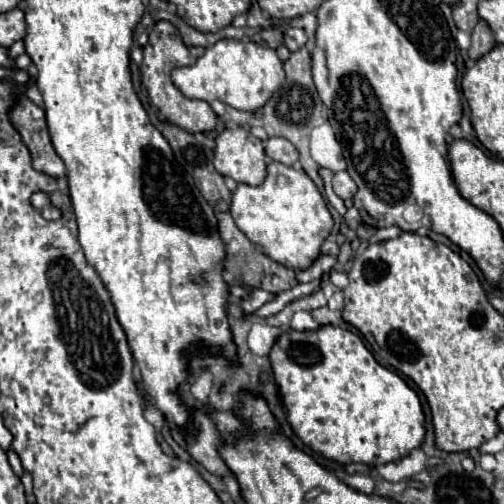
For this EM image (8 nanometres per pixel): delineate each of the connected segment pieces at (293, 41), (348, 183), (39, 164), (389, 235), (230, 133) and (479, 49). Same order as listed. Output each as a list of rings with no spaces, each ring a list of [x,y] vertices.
[[[288,27],[284,31],[284,45],[290,49],[290,51],[298,51],[300,47],[304,47],[304,43],[308,41],[304,29],[298,29],[298,27]]]
[[[338,171],[338,173],[334,173],[332,187],[334,187],[334,193],[336,193],[340,199],[350,199],[350,197],[356,193],[356,183],[350,179],[348,171]]]
[[[22,93],[10,111],[10,119],[32,153],[34,169],[50,177],[66,177],[64,161],[56,155],[50,143],[44,111]]]
[[[396,225],[384,227],[384,229],[378,229],[378,231],[376,231],[376,235],[370,239],[370,243],[380,243],[380,241],[386,241],[386,239],[394,239],[394,237],[398,237],[400,233],[402,233],[402,229],[398,229]]]
[[[244,127],[224,129],[216,137],[214,169],[224,177],[232,177],[236,183],[260,185],[266,177],[264,143]]]
[[[480,19],[478,25],[476,25],[474,31],[472,31],[472,47],[468,49],[468,55],[470,55],[472,59],[480,59],[480,57],[486,55],[494,45],[496,45],[496,41],[494,41],[492,29],[488,27],[486,21]]]

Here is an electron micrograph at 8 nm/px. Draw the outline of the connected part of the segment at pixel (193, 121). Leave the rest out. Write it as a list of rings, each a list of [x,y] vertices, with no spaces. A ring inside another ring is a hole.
[[[158,21],[152,31],[150,31],[150,41],[144,47],[144,61],[140,65],[140,73],[142,73],[142,85],[148,91],[150,103],[158,107],[158,111],[166,117],[166,121],[170,121],[172,125],[178,125],[180,129],[186,129],[188,133],[198,133],[198,131],[212,131],[216,127],[216,113],[212,111],[212,107],[206,101],[198,101],[198,99],[186,99],[172,83],[170,73],[176,65],[192,65],[196,59],[190,55],[188,47],[182,43],[182,37],[178,33],[178,29],[168,23],[168,21]]]

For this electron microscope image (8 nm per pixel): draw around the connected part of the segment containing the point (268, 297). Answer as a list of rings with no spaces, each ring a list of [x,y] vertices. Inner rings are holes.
[[[254,289],[254,291],[252,291],[252,295],[250,295],[248,299],[244,299],[244,301],[242,301],[242,307],[244,307],[244,311],[254,313],[256,309],[260,309],[264,303],[272,301],[274,297],[276,297],[274,293],[266,293],[264,289]]]

